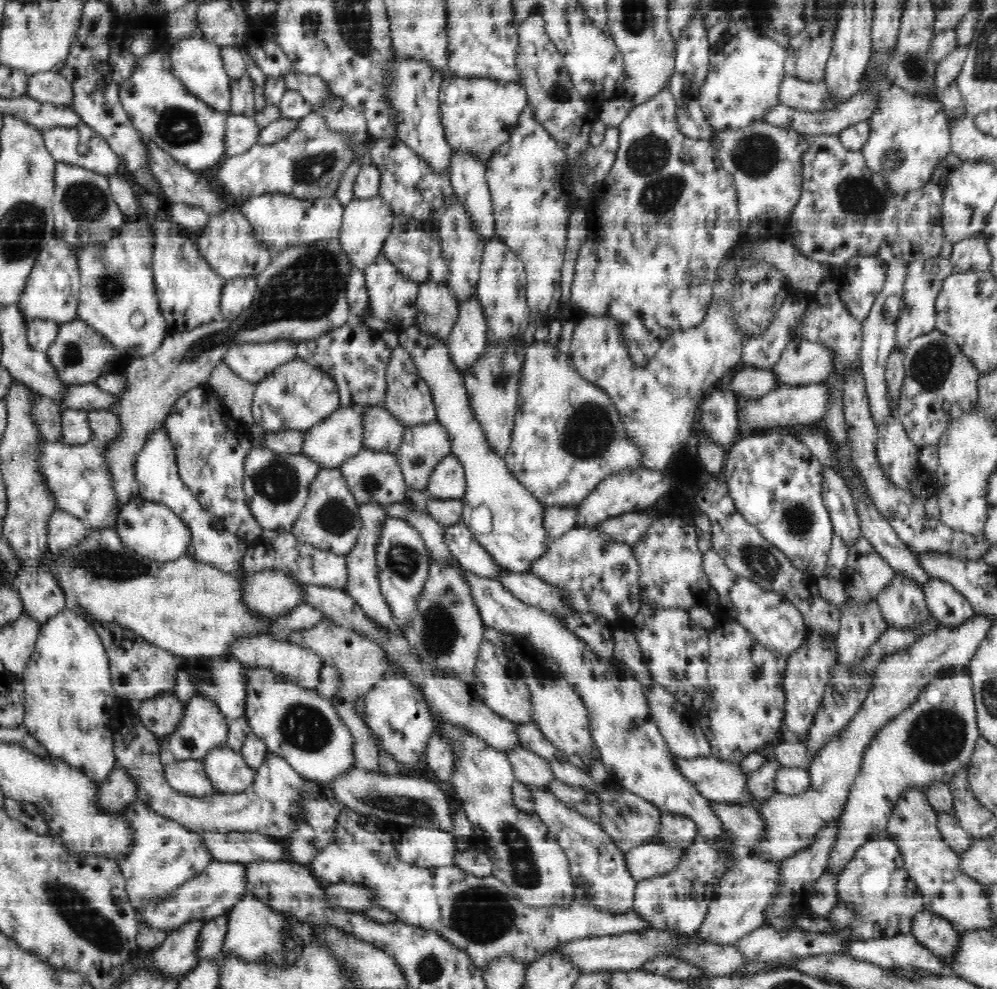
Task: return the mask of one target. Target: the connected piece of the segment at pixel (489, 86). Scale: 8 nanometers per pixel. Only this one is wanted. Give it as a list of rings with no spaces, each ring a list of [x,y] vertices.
[[[451,74],[445,76],[440,85],[439,100],[441,126],[444,127],[445,138],[453,154],[474,157],[484,166],[487,166],[495,153],[511,141],[515,127],[528,106],[527,93],[518,82],[490,81],[488,78],[460,78]]]

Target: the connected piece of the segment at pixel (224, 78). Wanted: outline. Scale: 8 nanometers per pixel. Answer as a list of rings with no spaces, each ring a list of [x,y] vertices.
[[[198,33],[195,36],[178,41],[169,50],[169,58],[172,62],[170,72],[184,85],[186,92],[213,110],[228,113],[229,102],[232,98],[232,80],[224,68],[221,47],[216,46]]]

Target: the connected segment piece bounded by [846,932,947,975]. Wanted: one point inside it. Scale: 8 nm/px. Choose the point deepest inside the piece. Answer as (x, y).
(901, 951)

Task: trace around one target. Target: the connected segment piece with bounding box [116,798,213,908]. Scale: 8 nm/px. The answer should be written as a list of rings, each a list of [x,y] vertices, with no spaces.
[[[137,798],[125,808],[122,816],[129,822],[133,838],[129,850],[116,862],[125,876],[128,898],[134,908],[176,890],[176,887],[200,874],[213,861],[208,849],[201,844],[200,832],[192,832],[179,822],[158,814]]]

